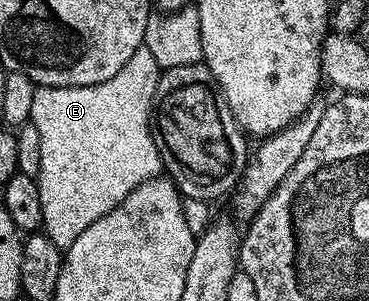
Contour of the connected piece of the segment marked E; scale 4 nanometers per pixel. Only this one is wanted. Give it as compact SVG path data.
M140 45L123 63L119 75L111 75L98 85L46 85L38 88L35 100L31 102L29 121L39 131L39 175L36 177L39 187L39 200L43 203L41 220L45 236L62 251L71 247L75 239L95 219L103 219L107 211L119 207L135 187L147 183L153 177L160 177L163 166L159 151L155 151L153 135L149 132L149 112L153 110L155 87L162 74L161 68L147 47Z

